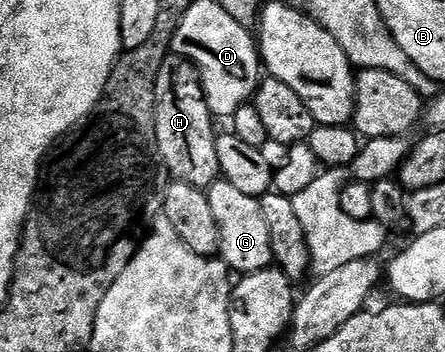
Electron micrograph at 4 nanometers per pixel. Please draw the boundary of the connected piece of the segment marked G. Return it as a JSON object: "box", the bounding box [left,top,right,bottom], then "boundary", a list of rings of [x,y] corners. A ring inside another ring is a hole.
{"box":[206,180,275,276],"boundary":[[[222,180],[212,182],[206,191],[209,209],[217,220],[221,234],[218,257],[227,265],[228,271],[242,276],[272,266],[275,261],[273,240],[269,240],[269,224],[265,224],[259,199],[245,196],[245,192],[240,192],[233,184]]]}

